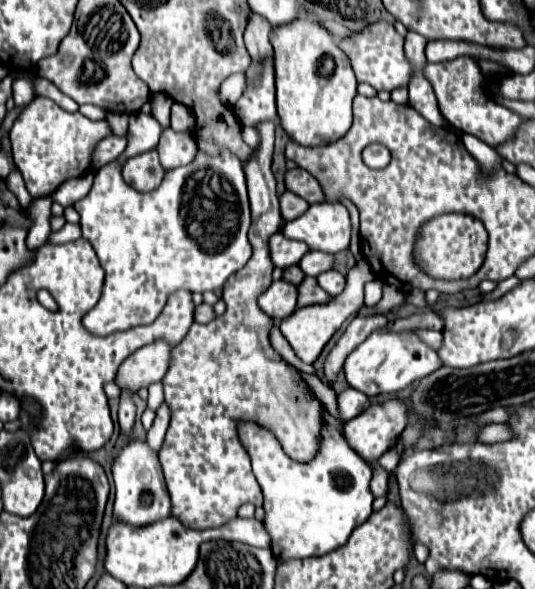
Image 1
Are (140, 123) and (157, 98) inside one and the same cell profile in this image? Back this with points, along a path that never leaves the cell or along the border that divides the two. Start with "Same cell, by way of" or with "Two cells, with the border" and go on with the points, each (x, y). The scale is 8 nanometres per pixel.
Two cells, with the border (150, 113), (157, 119), (157, 122), (159, 122), (163, 130)

